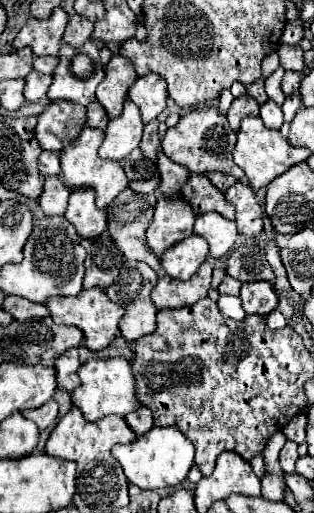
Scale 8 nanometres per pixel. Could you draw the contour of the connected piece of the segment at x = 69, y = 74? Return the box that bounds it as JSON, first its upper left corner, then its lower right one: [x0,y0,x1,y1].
[46,40,104,106]

